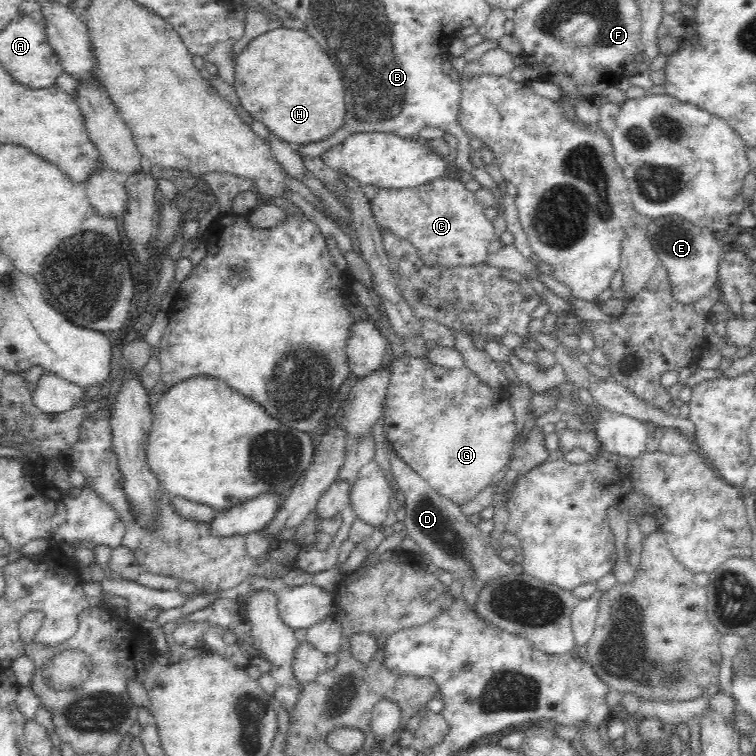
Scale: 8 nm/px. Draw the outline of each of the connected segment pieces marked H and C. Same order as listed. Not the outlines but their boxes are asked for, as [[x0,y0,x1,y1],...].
[[233,26,345,145],[370,174,495,269]]

